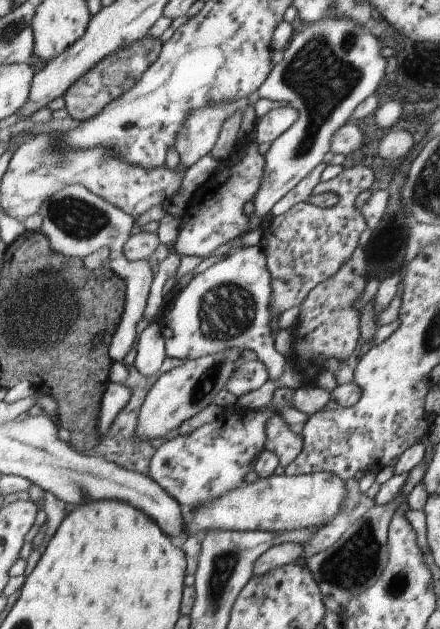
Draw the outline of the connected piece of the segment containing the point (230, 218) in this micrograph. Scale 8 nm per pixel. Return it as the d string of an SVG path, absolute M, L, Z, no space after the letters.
M249 134L241 141L238 140L233 154L237 150L244 152L241 154L241 160L236 165L221 165L216 174L195 192L193 200L189 202L180 224L178 241L174 246L175 252L181 257L209 258L219 246L239 237L247 228L249 216L243 212L243 206L248 201L253 201L253 196L261 182L265 159L258 153L253 134Z

